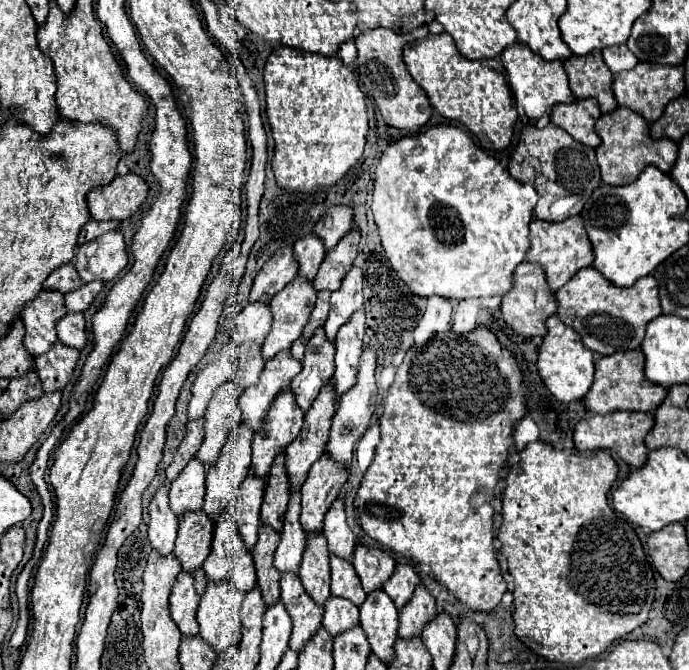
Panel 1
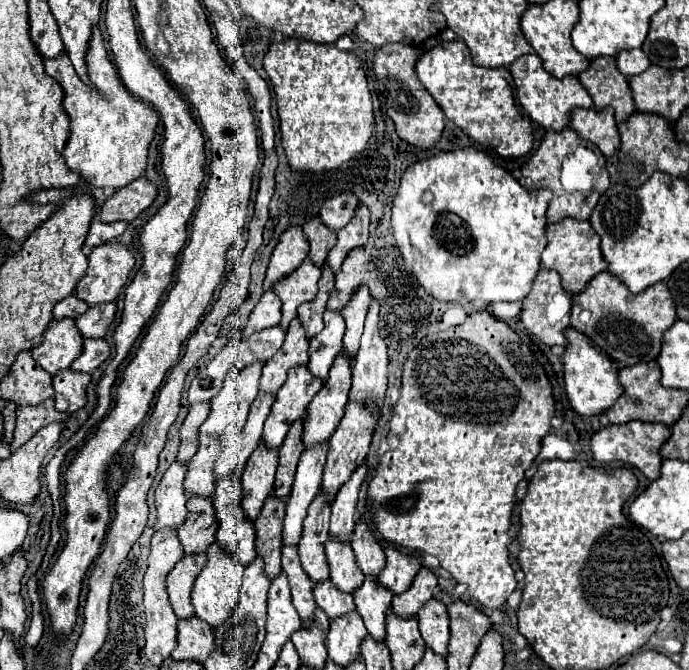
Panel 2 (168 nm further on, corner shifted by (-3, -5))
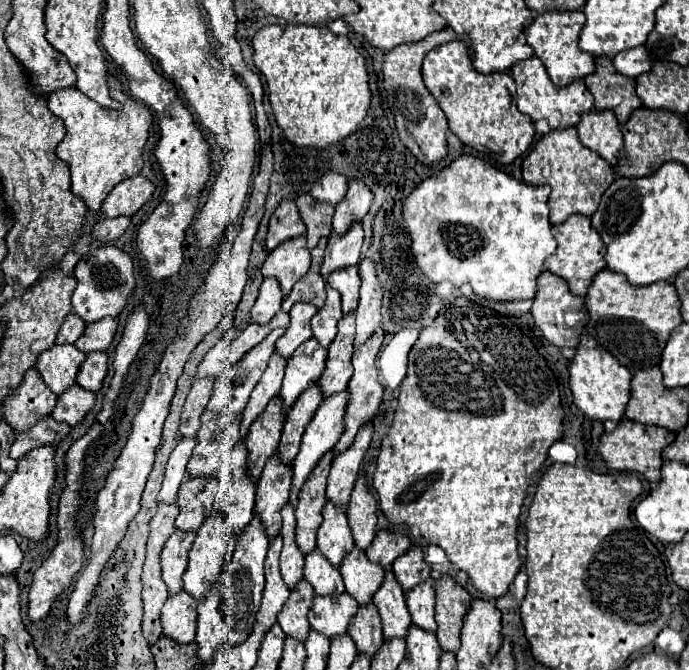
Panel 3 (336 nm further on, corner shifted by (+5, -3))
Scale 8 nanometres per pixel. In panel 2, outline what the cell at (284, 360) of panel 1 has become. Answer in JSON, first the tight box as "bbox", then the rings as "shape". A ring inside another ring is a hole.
{"bbox":[259,318,309,394],"shape":[[[295,318],[289,328],[287,328],[287,336],[283,346],[279,348],[279,352],[263,366],[263,374],[261,374],[261,386],[259,392],[269,392],[269,394],[277,394],[279,388],[283,386],[283,382],[287,380],[287,372],[295,366],[305,366],[309,362],[309,340],[305,336],[305,330],[301,328],[299,320]]]}

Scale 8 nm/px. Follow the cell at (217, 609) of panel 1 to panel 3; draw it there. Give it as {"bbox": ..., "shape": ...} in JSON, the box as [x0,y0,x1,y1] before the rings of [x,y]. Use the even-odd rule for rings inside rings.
{"bbox":[183,510,235,600],"shape":[[[215,510],[205,522],[203,526],[197,530],[197,538],[191,546],[191,552],[189,552],[189,566],[183,574],[183,582],[185,582],[185,590],[195,598],[195,600],[201,600],[205,598],[205,592],[217,582],[217,576],[221,574],[223,566],[227,564],[229,556],[233,554],[233,548],[235,548],[235,534],[229,526],[229,522],[225,522],[225,516]]]}

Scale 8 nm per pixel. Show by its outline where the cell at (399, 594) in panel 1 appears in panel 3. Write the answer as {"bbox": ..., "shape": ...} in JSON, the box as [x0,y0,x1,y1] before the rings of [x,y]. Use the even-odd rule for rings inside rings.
{"bbox":[365,530,411,568],"shape":[[[377,530],[371,546],[365,550],[367,558],[373,562],[379,562],[383,568],[391,568],[397,556],[405,554],[409,550],[411,540],[405,532],[393,532],[393,530]]]}

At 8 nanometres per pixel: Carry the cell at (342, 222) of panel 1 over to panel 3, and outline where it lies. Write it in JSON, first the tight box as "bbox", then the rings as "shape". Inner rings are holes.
{"bbox":[311,172,347,206],"shape":[[[337,172],[323,174],[311,188],[311,196],[315,200],[325,200],[333,206],[337,206],[345,194],[347,194],[347,178]]]}

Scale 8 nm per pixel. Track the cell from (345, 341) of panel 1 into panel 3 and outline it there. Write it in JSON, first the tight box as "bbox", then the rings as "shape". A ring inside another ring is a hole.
{"bbox":[327,266,359,312],"shape":[[[349,266],[345,270],[337,270],[329,274],[327,282],[341,294],[343,300],[343,312],[353,312],[359,302],[359,274],[357,266]]]}

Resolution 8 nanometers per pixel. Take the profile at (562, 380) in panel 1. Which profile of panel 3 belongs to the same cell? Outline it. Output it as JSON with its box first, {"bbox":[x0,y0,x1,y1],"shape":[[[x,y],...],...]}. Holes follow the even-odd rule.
{"bbox":[569,334,631,422],"shape":[[[588,334],[580,336],[579,348],[577,348],[575,358],[571,360],[569,372],[571,372],[569,384],[571,384],[573,398],[575,398],[577,408],[583,414],[599,422],[623,420],[627,402],[631,398],[631,372],[625,366],[621,366],[617,358],[613,358],[613,354],[601,348],[592,336]]]}

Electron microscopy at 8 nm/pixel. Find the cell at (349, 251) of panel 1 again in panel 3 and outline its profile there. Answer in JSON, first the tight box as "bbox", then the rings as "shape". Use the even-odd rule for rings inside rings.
{"bbox":[333,178,373,234],"shape":[[[353,178],[349,182],[349,190],[345,194],[345,198],[335,206],[335,216],[333,216],[333,230],[337,234],[345,234],[347,228],[363,218],[373,202],[373,192],[357,178]]]}

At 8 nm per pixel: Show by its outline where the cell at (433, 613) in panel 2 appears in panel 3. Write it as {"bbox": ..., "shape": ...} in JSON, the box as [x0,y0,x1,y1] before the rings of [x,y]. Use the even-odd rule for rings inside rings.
{"bbox":[407,582,437,630],"shape":[[[421,582],[407,592],[407,608],[411,620],[423,630],[437,630],[435,624],[435,588],[431,582]]]}

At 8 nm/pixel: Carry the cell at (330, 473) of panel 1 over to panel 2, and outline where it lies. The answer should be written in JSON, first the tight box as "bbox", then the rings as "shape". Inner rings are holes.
{"bbox":[321,402,377,504],"shape":[[[349,402],[345,406],[345,416],[341,418],[335,434],[329,440],[329,452],[327,452],[327,462],[325,462],[323,482],[321,482],[321,492],[325,492],[325,498],[329,504],[335,500],[335,494],[341,488],[341,484],[345,484],[351,478],[351,474],[355,472],[355,468],[365,462],[375,424],[377,424],[377,418],[371,416],[369,408],[365,408],[365,406],[361,408],[361,404],[357,404],[357,402]]]}

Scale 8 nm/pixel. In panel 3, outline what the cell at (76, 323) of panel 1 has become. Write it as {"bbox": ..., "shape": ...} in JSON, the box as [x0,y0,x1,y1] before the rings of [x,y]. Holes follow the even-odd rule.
{"bbox":[77,354,107,392],"shape":[[[89,354],[77,374],[77,384],[83,390],[97,392],[107,376],[107,354]]]}

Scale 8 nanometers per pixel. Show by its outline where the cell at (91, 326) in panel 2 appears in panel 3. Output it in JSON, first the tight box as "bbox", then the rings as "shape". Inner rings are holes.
{"bbox":[75,318,117,354],"shape":[[[103,318],[99,322],[87,324],[85,334],[75,342],[77,350],[91,354],[91,352],[107,352],[109,344],[115,338],[117,332],[117,320],[115,318]]]}

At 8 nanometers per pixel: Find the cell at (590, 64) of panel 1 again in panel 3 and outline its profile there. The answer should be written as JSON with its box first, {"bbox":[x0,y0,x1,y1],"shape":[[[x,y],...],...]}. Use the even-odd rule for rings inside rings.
{"bbox":[585,56,641,124],"shape":[[[607,56],[597,58],[597,72],[585,78],[589,92],[595,96],[597,110],[613,110],[619,124],[625,124],[633,110],[641,108],[635,94],[635,80],[619,74]]]}

